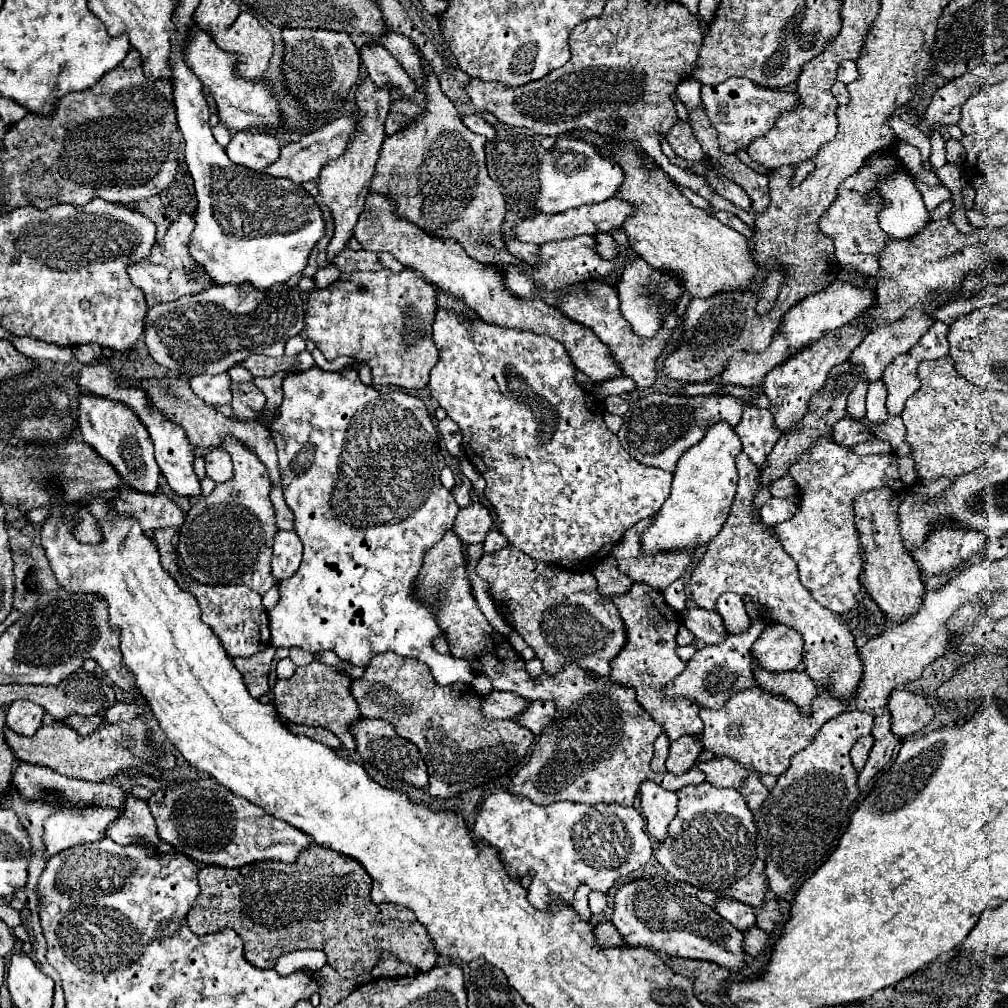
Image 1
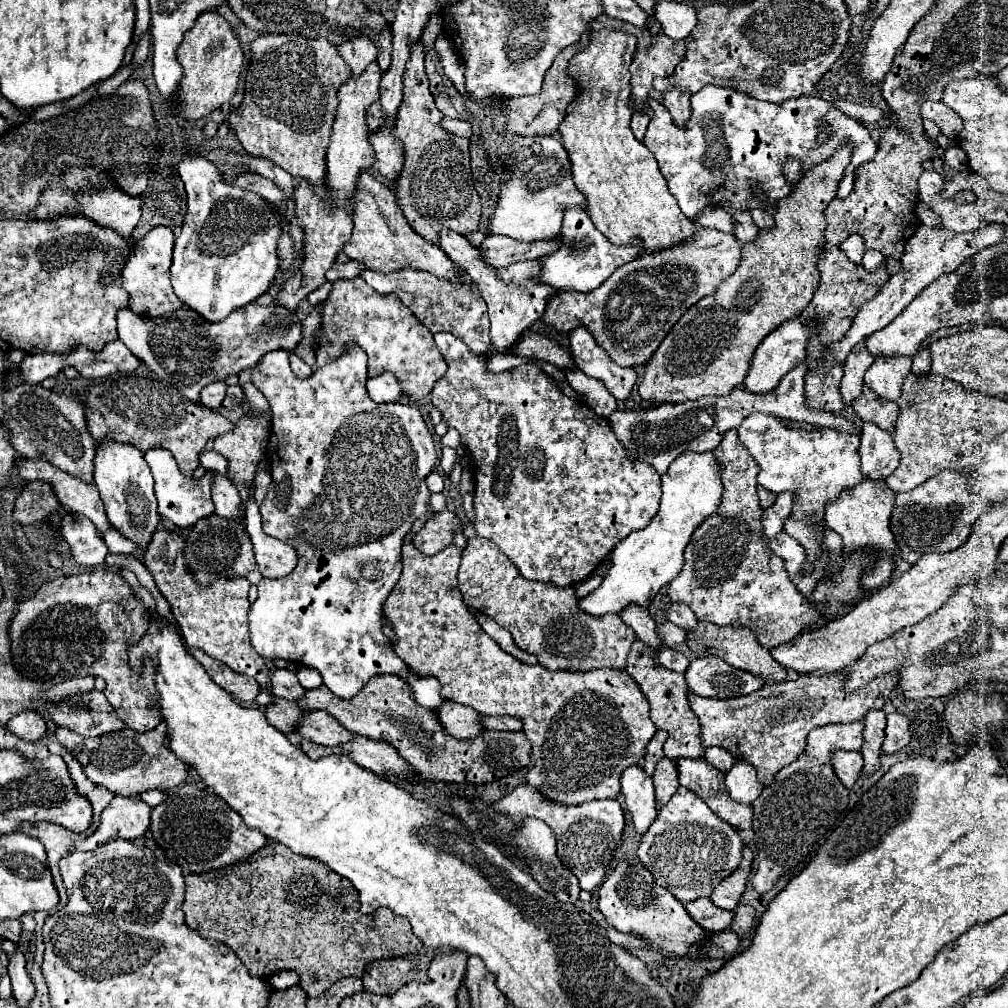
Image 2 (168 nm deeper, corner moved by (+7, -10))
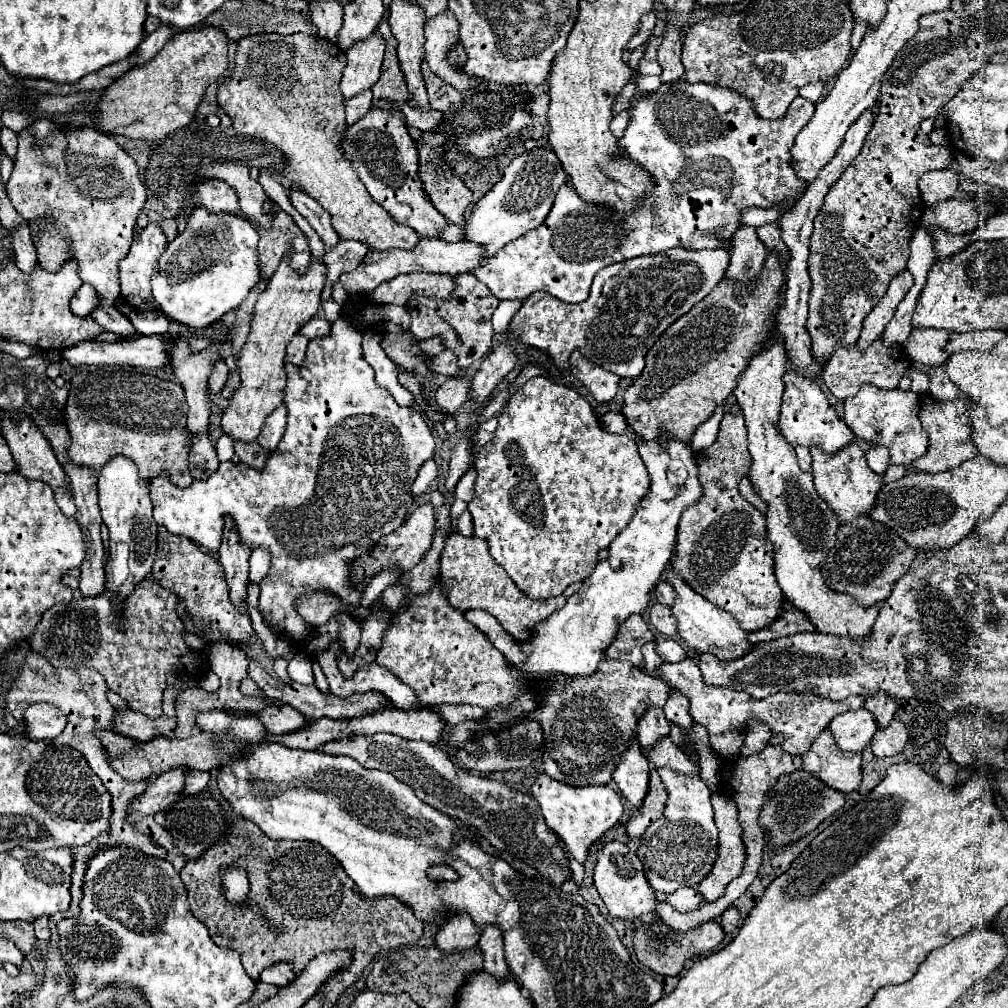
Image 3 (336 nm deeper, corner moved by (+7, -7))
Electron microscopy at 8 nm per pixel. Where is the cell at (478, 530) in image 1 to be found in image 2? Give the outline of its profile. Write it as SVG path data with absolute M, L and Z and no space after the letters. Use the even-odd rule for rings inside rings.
M441 511L427 519L427 523L411 537L411 543L423 553L433 555L447 547L453 539L453 529L461 527L461 521L453 511Z

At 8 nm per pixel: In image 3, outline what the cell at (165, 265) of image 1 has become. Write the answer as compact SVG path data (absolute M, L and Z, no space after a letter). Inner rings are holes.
M151 222L135 234L127 258L123 258L121 264L119 264L119 270L121 270L121 274L119 274L121 296L129 306L133 306L137 310L155 310L155 308L159 308L157 302L153 300L153 294L151 294L151 280L153 280L153 276L159 274L159 258L165 252L165 248L167 248L167 238L165 238L159 222Z

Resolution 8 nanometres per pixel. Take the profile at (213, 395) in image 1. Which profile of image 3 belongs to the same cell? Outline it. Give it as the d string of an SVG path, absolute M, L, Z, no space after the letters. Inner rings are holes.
M219 362L217 368L215 368L215 370L211 372L211 376L209 376L209 390L211 390L213 394L221 394L223 386L225 386L225 382L227 382L227 374L229 374L229 370L227 370L225 362Z

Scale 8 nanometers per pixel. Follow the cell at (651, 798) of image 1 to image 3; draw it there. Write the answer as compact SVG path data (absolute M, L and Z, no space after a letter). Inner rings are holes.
M633 740L625 756L621 756L621 764L613 770L613 780L635 808L643 804L649 784L649 760L643 756L637 740Z

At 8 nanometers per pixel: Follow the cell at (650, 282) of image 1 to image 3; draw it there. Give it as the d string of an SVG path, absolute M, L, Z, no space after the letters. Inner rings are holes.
M673 248L659 254L631 258L603 268L591 286L587 300L567 304L549 292L537 292L525 300L509 326L511 334L545 350L559 368L569 368L567 360L575 348L597 366L621 378L635 378L645 368L645 356L655 340L697 302L701 302L725 276L729 252L725 248L687 250Z

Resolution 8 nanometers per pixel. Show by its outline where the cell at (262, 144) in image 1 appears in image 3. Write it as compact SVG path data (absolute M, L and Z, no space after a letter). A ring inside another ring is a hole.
M289 190L289 198L291 198L291 204L295 206L295 210L305 216L305 220L311 224L311 228L319 234L319 238L323 240L323 244L329 248L333 248L339 240L337 236L333 234L333 228L331 228L331 220L329 220L329 214L321 208L321 204L311 198L307 192L303 190Z

